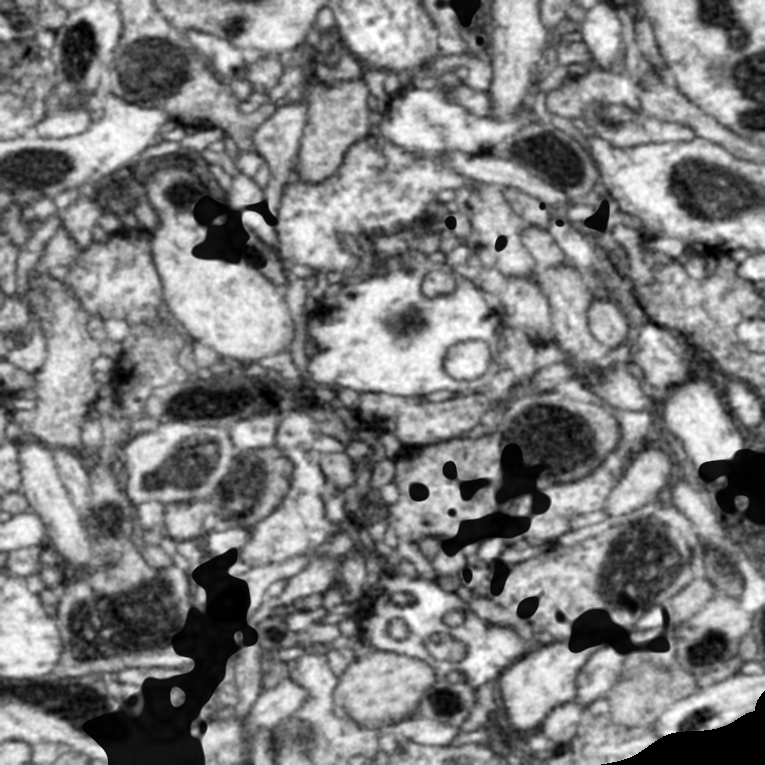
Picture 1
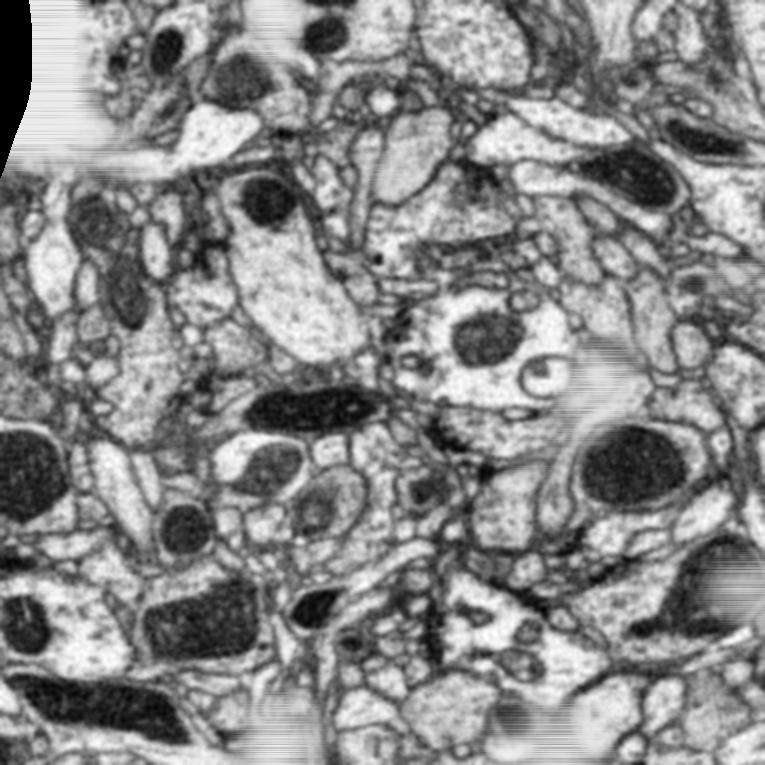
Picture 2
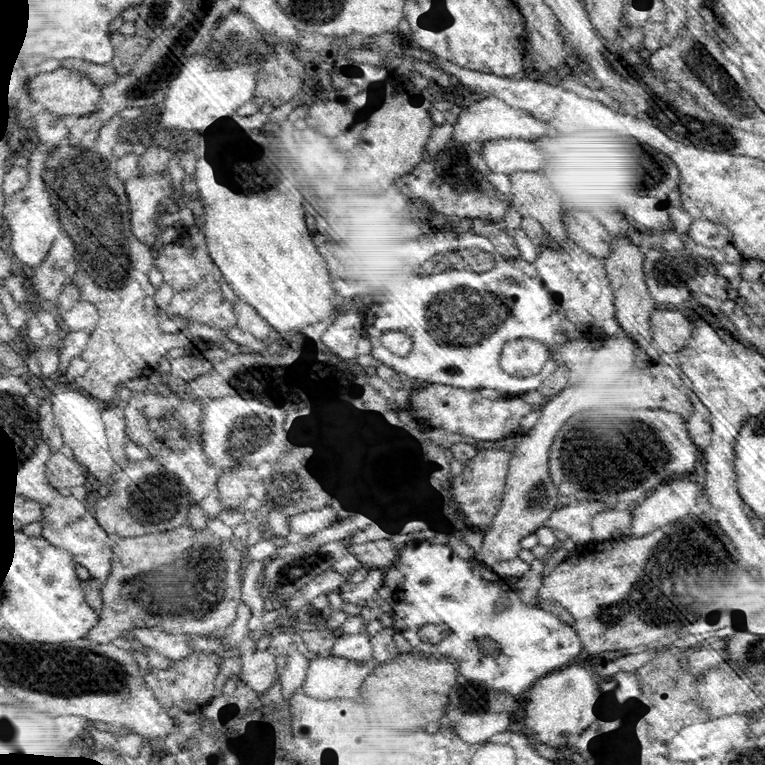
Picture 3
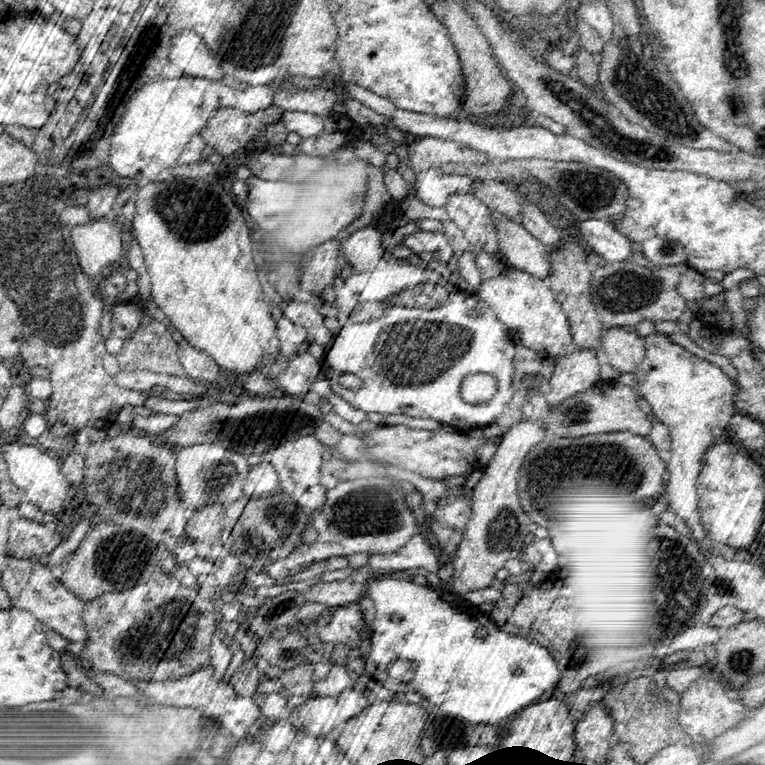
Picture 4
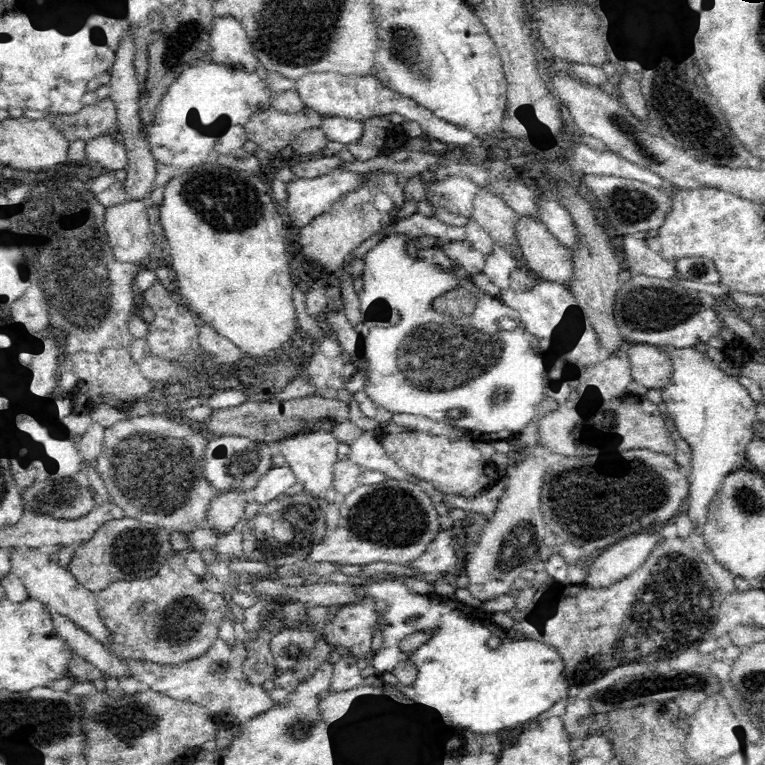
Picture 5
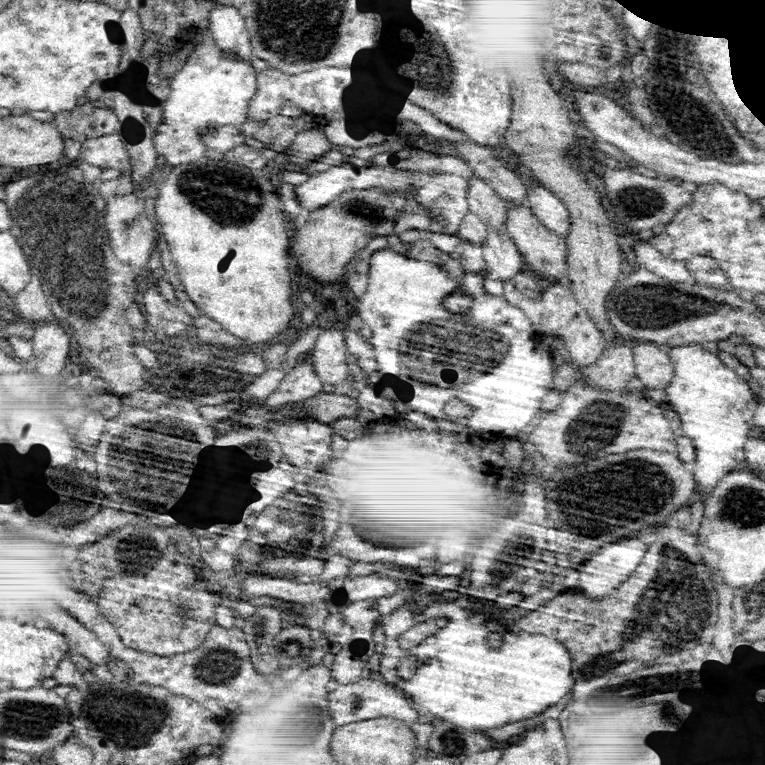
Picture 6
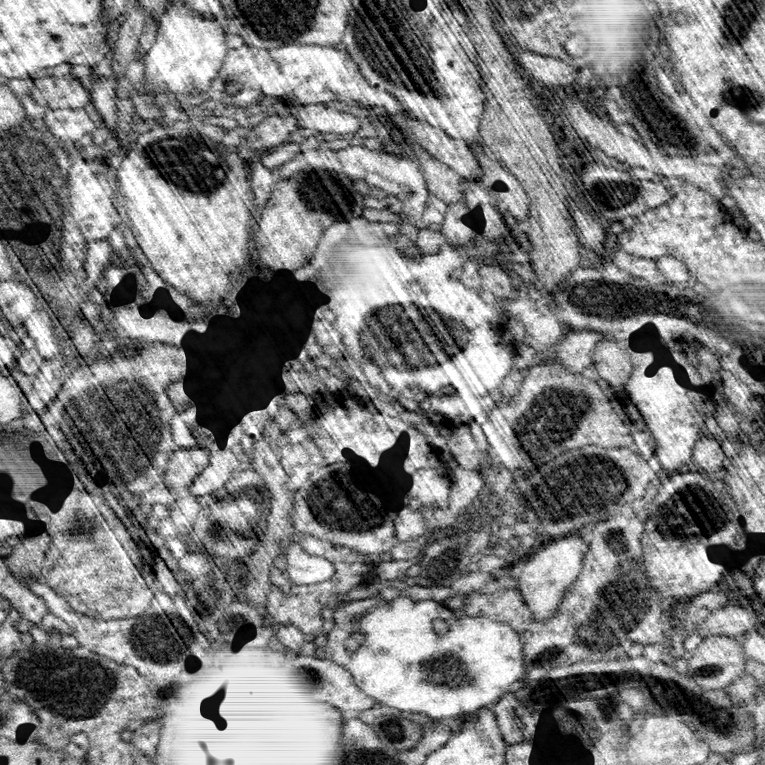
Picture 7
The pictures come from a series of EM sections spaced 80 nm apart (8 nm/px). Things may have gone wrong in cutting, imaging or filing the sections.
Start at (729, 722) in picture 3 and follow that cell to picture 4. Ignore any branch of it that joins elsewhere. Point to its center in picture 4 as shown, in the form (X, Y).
(674, 764)

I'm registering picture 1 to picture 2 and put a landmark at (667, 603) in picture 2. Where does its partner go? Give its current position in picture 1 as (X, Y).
(593, 581)

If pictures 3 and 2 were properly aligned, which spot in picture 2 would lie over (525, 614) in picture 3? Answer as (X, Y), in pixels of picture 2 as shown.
(560, 631)

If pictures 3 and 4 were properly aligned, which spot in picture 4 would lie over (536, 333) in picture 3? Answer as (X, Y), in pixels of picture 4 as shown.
(490, 365)

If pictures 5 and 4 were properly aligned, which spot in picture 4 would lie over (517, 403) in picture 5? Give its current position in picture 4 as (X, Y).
(495, 391)

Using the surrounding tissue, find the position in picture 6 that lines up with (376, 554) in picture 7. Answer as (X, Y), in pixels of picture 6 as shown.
(428, 568)

